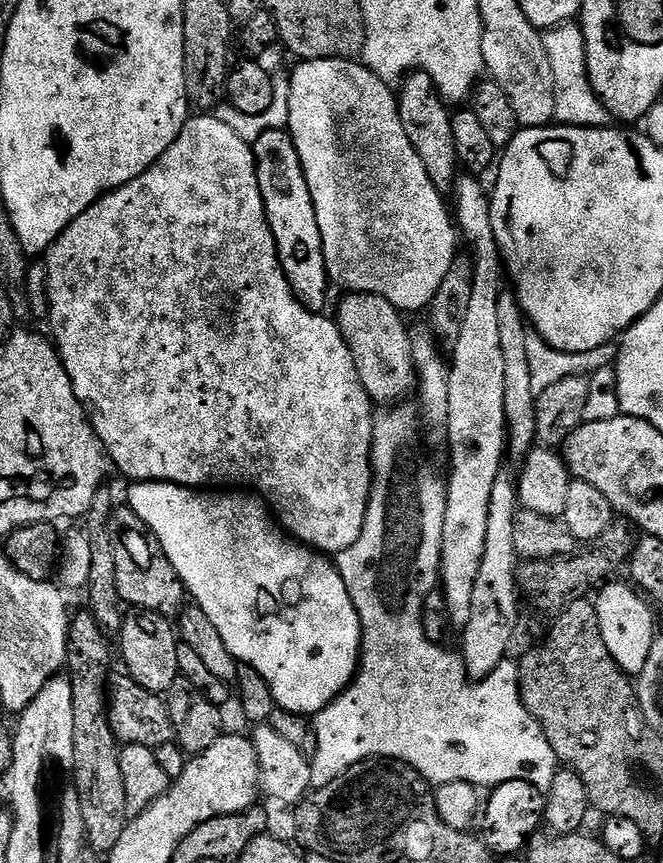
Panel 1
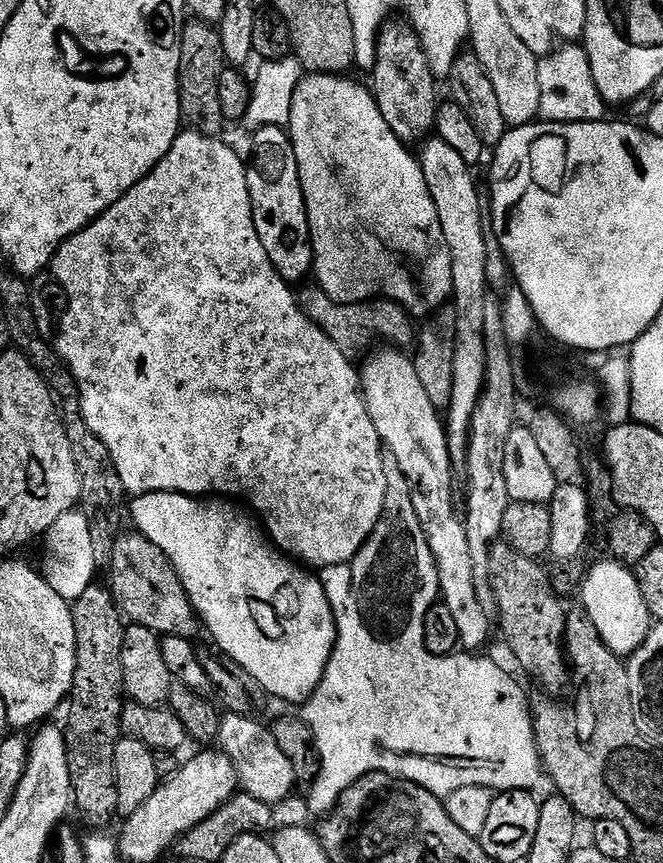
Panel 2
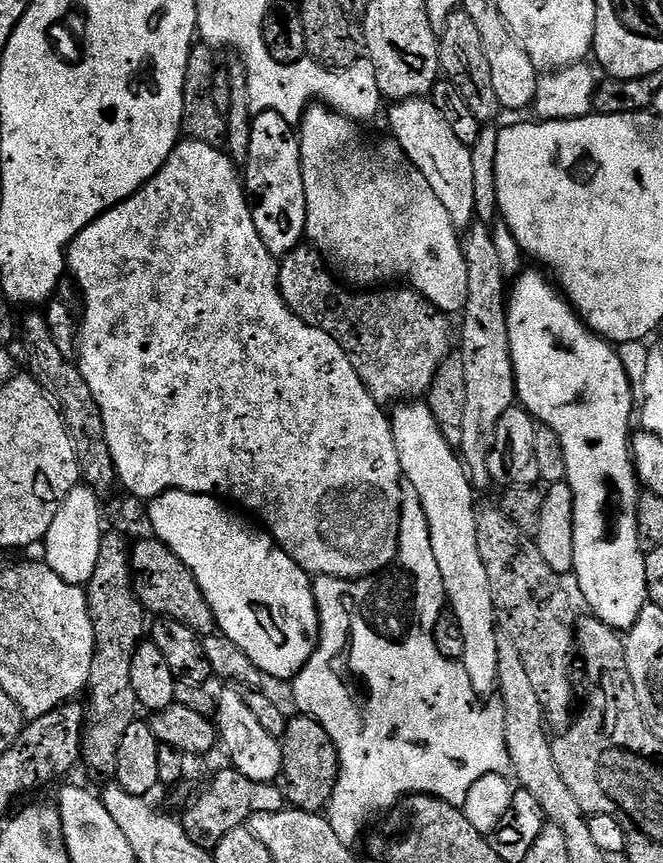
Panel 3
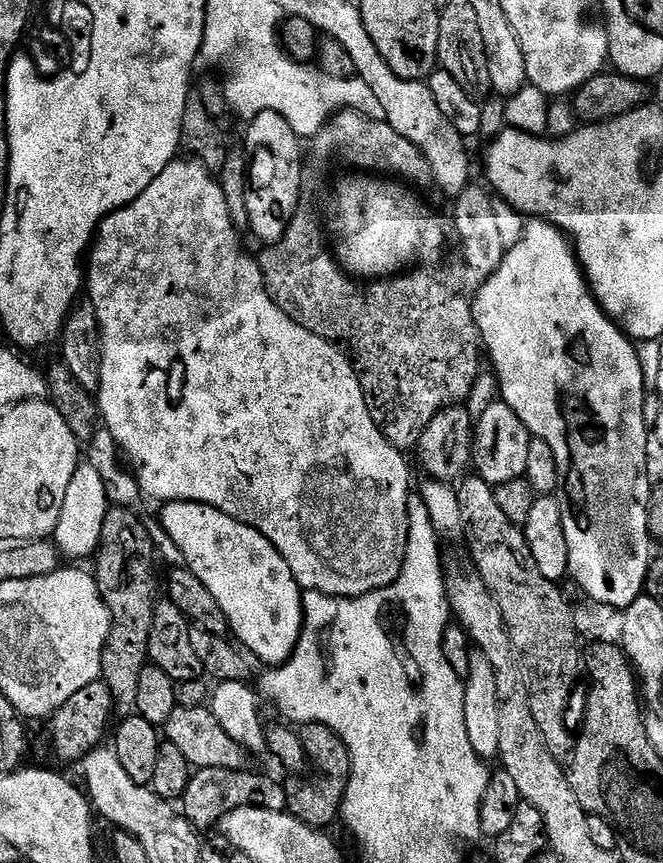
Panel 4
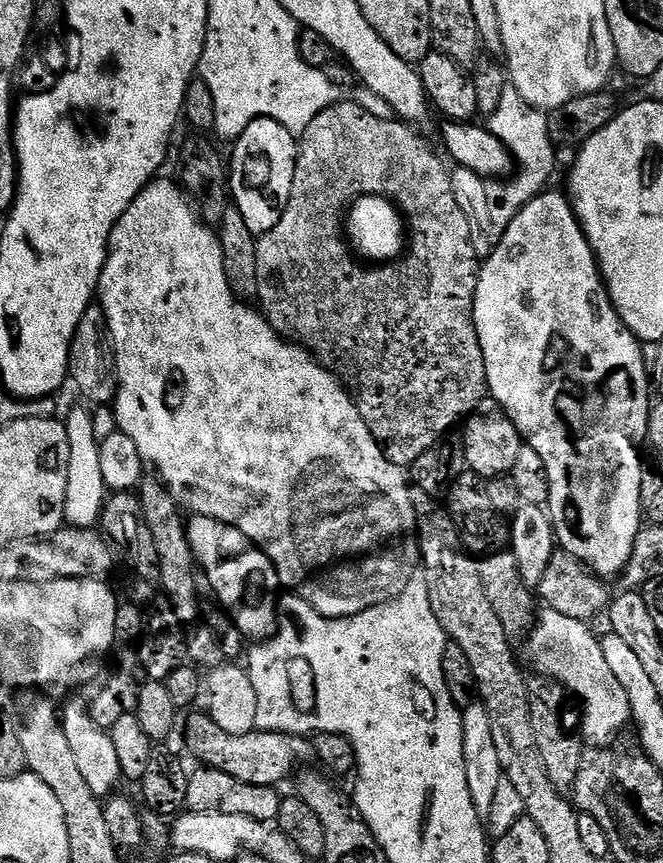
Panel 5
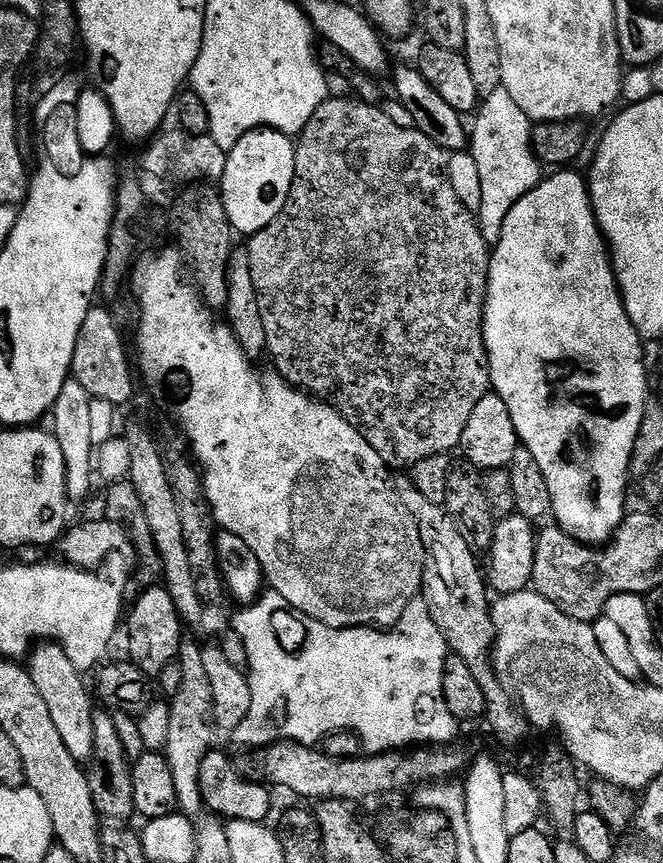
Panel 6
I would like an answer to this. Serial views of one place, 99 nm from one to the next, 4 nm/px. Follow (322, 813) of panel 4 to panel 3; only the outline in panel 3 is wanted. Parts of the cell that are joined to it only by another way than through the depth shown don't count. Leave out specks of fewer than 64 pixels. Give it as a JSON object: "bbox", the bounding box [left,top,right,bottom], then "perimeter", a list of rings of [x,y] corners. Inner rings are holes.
{"bbox":[283,714,340,813],"perimeter":[[[303,714],[297,715],[297,720],[293,719],[288,725],[286,735],[286,747],[284,748],[284,770],[283,775],[288,776],[288,780],[296,788],[288,788],[286,792],[286,800],[293,808],[298,808],[302,812],[323,813],[328,807],[330,798],[332,797],[332,787],[336,785],[336,779],[340,776],[340,759],[338,758],[338,750],[334,746],[334,742],[330,738],[330,734],[326,734],[326,730],[319,722],[312,719],[311,716]]]}

